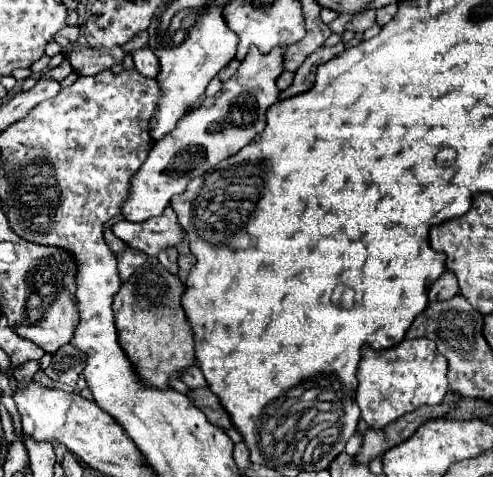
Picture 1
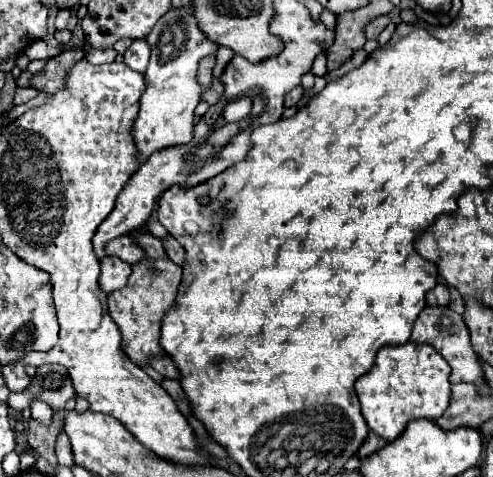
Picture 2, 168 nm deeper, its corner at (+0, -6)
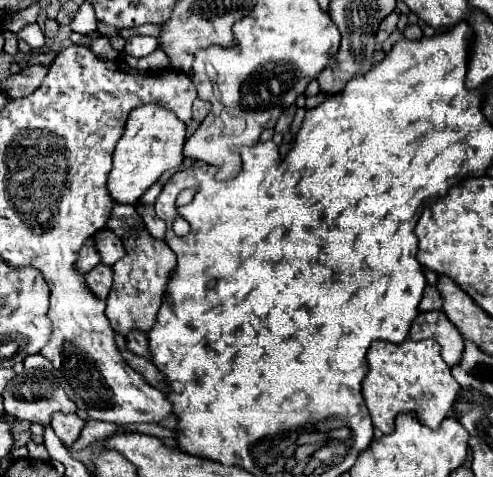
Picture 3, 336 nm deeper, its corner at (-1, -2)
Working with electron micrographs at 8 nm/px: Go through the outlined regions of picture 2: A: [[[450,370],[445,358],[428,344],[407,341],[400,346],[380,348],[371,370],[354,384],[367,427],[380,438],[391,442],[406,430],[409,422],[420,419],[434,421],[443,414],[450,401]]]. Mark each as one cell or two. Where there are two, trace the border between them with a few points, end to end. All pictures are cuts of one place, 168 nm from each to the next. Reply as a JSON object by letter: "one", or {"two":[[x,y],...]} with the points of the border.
{"A":"one"}

